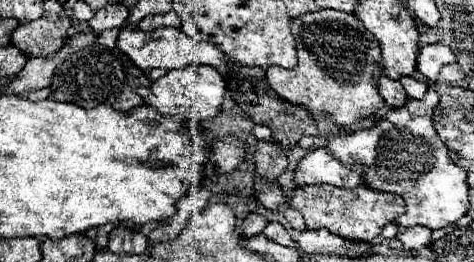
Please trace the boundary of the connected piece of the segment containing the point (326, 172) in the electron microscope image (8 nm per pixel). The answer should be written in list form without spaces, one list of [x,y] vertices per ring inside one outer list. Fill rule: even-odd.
[[[326,148],[312,150],[296,168],[294,186],[304,184],[332,184],[338,188],[354,188],[364,184],[362,166],[346,166],[336,160]]]

